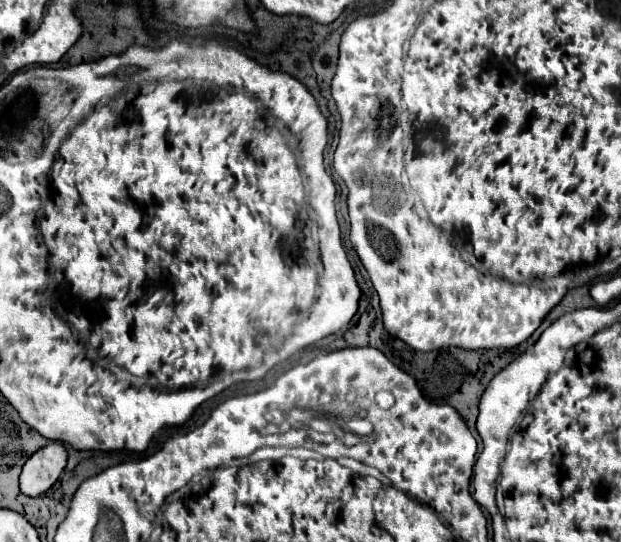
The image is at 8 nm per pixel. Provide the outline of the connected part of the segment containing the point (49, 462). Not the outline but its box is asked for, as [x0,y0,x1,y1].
[19,441,67,497]

